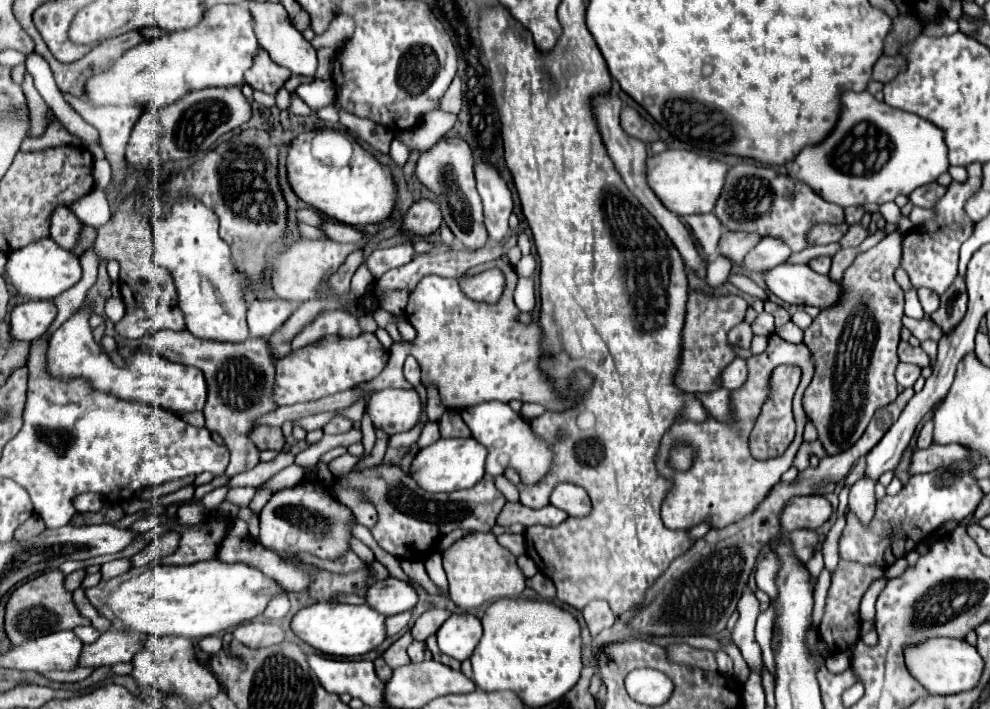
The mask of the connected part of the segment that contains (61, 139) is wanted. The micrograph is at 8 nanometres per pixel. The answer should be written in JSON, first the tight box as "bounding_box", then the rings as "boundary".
{"bounding_box":[21,122,80,152],"boundary":[[[52,122],[42,136],[28,137],[21,145],[21,150],[28,152],[28,150],[44,150],[44,148],[52,148],[52,146],[62,146],[62,144],[80,144],[78,138],[74,138],[72,134],[68,134],[58,122]]]}

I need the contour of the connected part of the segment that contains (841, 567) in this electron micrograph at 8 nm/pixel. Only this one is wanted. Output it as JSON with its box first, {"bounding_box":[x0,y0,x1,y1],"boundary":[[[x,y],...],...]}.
{"bounding_box":[824,560,884,628],"boundary":[[[840,560],[836,570],[832,572],[832,584],[826,594],[826,606],[824,606],[824,624],[830,628],[838,626],[852,626],[858,622],[858,608],[860,600],[866,592],[866,588],[884,576],[884,568],[878,564],[860,564],[860,562],[850,562],[850,560]]]}

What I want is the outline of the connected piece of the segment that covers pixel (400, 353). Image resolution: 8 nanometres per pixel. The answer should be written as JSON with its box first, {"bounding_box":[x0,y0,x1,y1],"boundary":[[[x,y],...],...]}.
{"bounding_box":[358,260,594,410],"boundary":[[[494,260],[476,268],[470,268],[466,276],[480,274],[484,270],[498,268],[502,270],[506,284],[500,300],[496,304],[470,300],[462,290],[456,278],[442,276],[424,276],[420,284],[410,292],[404,316],[416,330],[416,338],[410,342],[392,344],[392,352],[386,368],[370,382],[358,384],[362,392],[376,392],[384,388],[412,388],[402,376],[402,364],[406,356],[414,356],[422,368],[422,386],[436,386],[440,402],[448,410],[464,410],[480,402],[538,402],[546,410],[564,410],[580,404],[582,396],[594,382],[594,376],[588,372],[574,370],[570,376],[570,396],[558,396],[554,384],[540,370],[540,344],[542,344],[542,326],[540,324],[522,324],[518,322],[520,310],[516,308],[512,294],[518,282],[518,276],[512,266],[504,260]]]}

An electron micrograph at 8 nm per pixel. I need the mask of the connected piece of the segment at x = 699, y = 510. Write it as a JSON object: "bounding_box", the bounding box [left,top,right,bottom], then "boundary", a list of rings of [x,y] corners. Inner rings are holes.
{"bounding_box":[656,334,814,530],"boundary":[[[772,334],[768,338],[766,350],[762,354],[750,356],[746,360],[746,368],[748,368],[746,382],[730,392],[734,422],[728,424],[720,422],[710,412],[704,422],[694,422],[680,412],[680,416],[676,416],[674,424],[666,430],[666,434],[660,440],[660,448],[656,454],[656,468],[662,478],[668,478],[672,482],[672,488],[666,492],[662,500],[662,520],[670,530],[692,528],[700,522],[708,522],[710,528],[726,528],[734,522],[740,522],[744,516],[750,516],[756,510],[756,504],[760,504],[768,496],[772,486],[792,466],[792,460],[802,444],[804,426],[808,422],[808,416],[802,410],[802,394],[814,376],[812,352],[804,348],[804,344],[790,344],[780,336]],[[780,364],[798,364],[802,368],[802,382],[794,394],[794,418],[798,424],[796,438],[780,458],[752,464],[752,456],[748,452],[748,436],[762,410],[762,404],[770,396],[772,370]],[[676,440],[686,440],[698,448],[698,458],[688,472],[676,472],[666,464],[668,452]]]}

